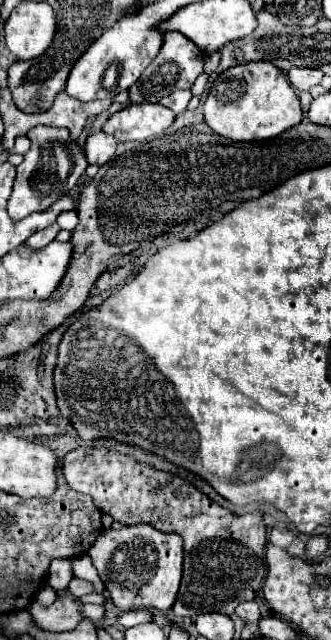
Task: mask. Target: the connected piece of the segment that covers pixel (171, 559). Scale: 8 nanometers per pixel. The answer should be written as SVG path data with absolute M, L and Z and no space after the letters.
M150 524L108 528L96 538L92 548L88 550L88 556L92 558L92 564L98 570L98 576L102 578L114 606L118 606L120 610L126 612L126 610L170 610L172 608L178 594L180 578L182 578L182 538L178 534L160 532Z

